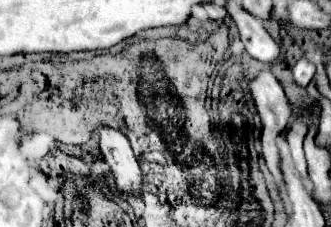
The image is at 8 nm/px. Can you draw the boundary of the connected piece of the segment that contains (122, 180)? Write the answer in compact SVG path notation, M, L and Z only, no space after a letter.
M100 129L100 153L104 161L112 167L116 179L116 191L122 195L142 193L142 169L132 153L128 139L114 129Z

